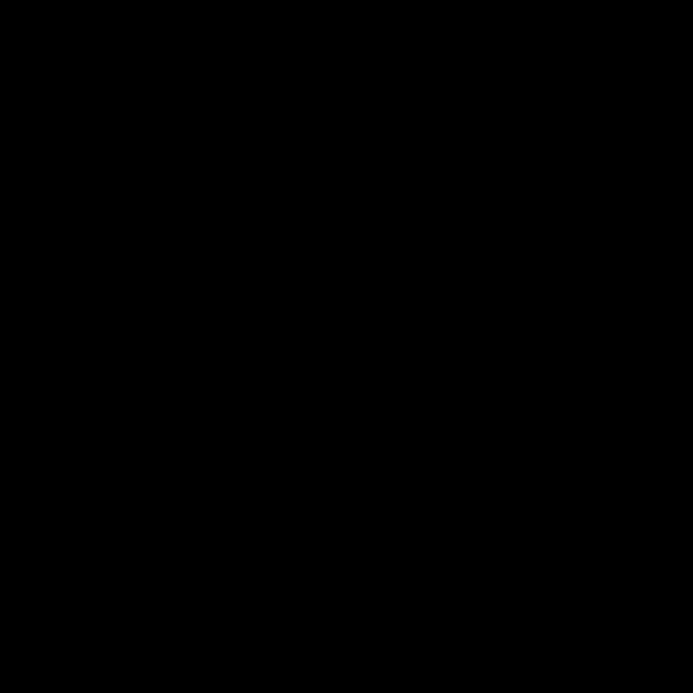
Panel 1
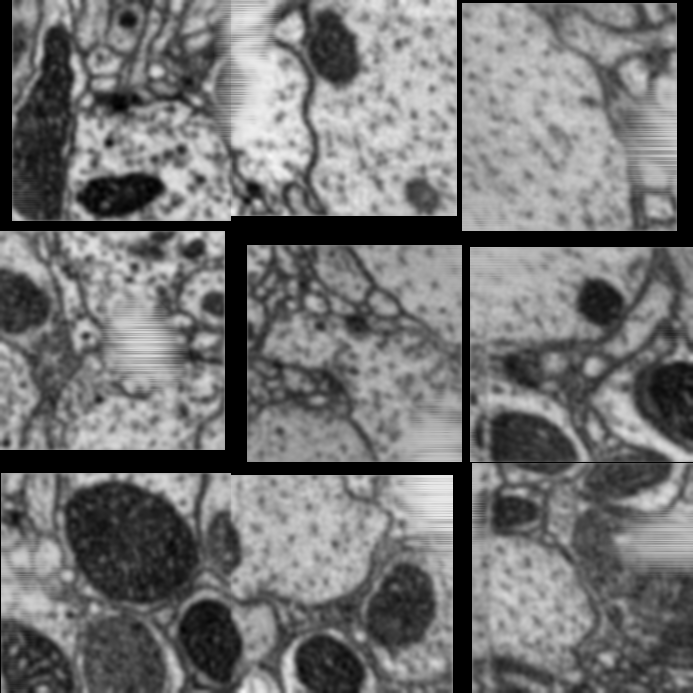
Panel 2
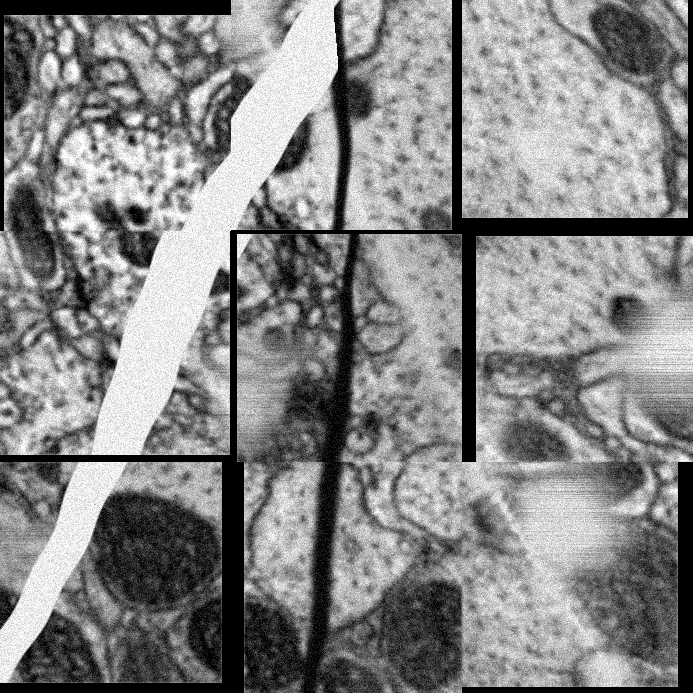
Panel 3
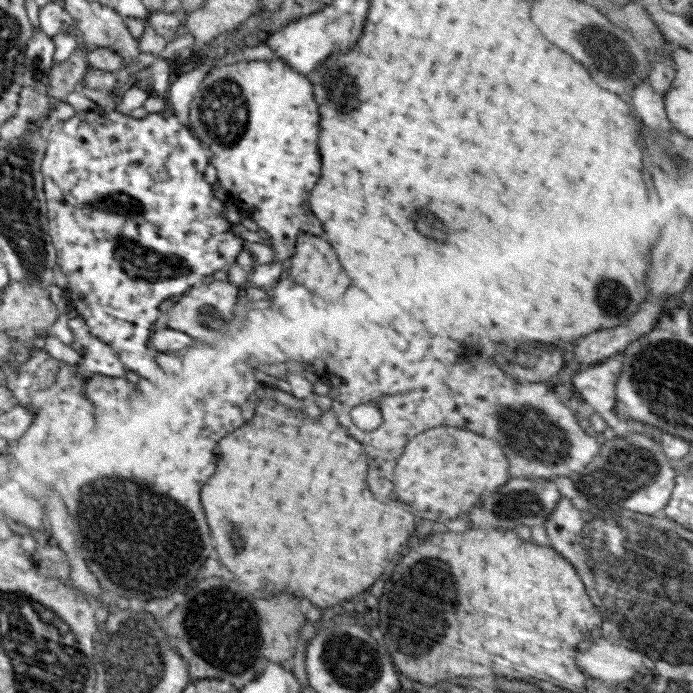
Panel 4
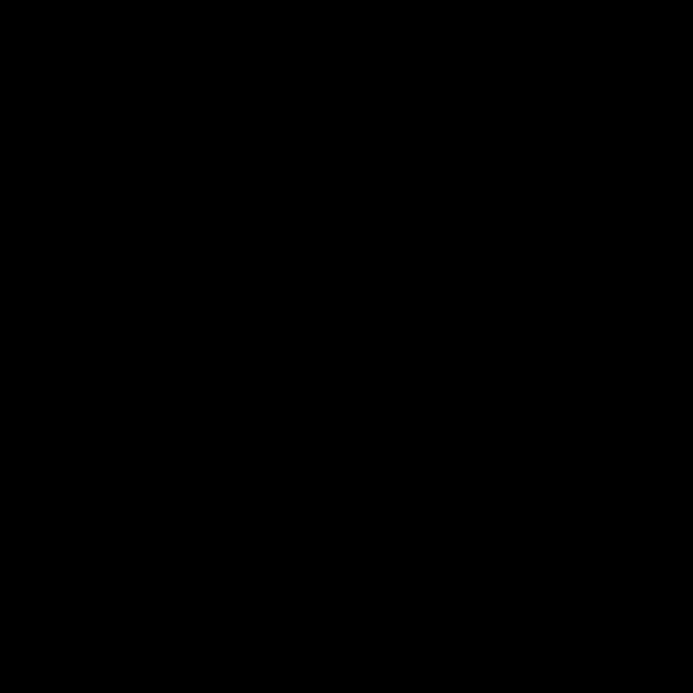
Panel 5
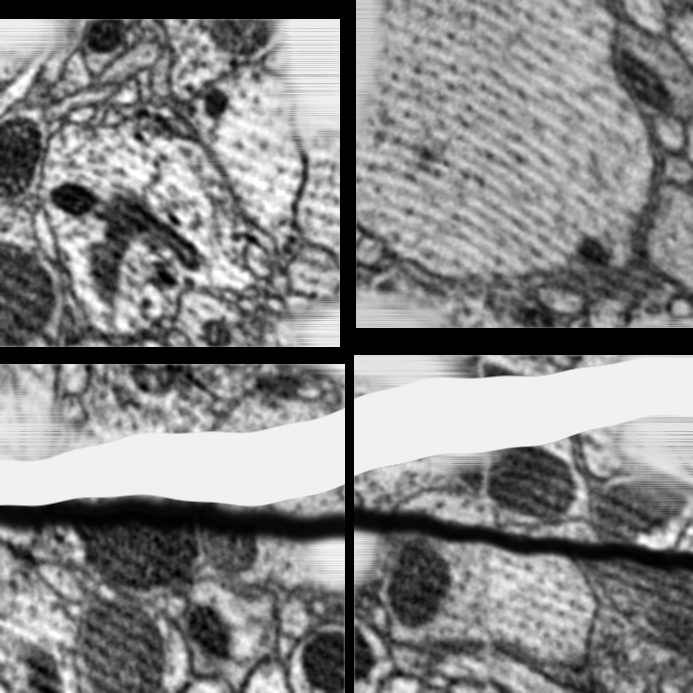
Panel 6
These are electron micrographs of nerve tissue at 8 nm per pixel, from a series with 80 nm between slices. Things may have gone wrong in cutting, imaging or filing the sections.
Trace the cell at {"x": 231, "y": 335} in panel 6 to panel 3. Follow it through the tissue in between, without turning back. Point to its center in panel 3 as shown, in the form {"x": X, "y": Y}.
{"x": 267, "y": 338}

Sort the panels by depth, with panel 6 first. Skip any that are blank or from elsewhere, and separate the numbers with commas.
6, 2, 4, 3

